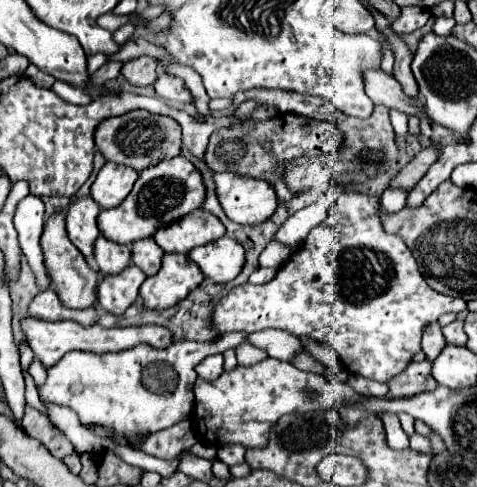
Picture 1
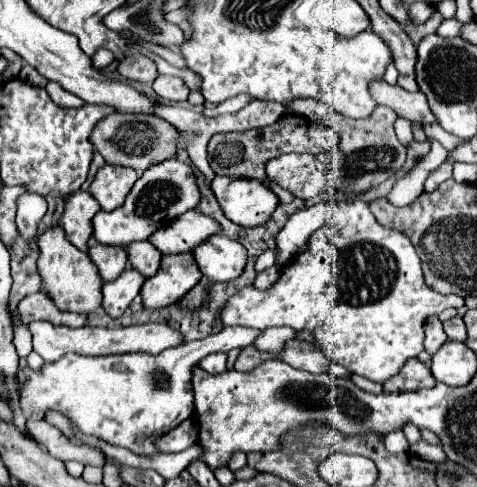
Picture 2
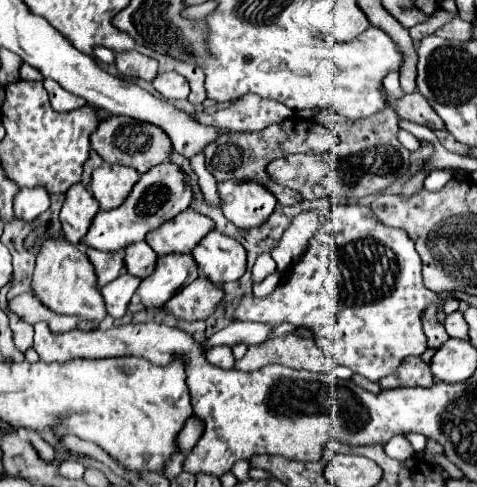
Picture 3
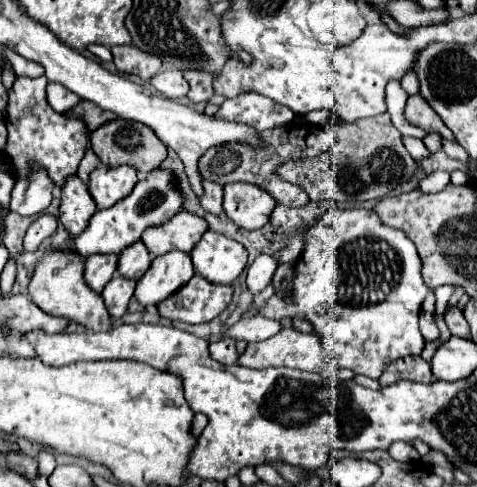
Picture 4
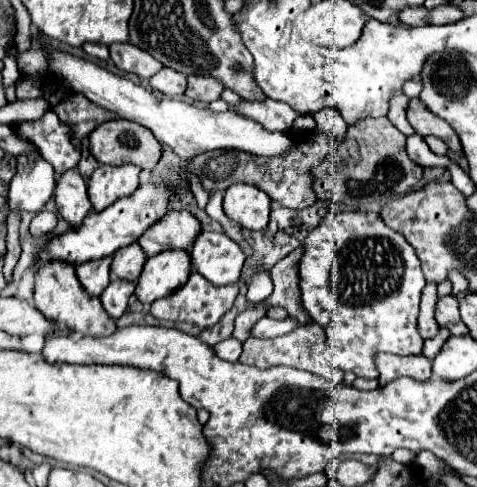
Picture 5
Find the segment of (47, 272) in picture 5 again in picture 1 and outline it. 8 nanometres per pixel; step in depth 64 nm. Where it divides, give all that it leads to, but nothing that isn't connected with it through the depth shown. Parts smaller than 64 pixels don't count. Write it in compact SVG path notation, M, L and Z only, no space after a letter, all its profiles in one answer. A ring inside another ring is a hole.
M58 212L52 218L48 218L48 222L44 224L44 234L40 238L44 264L48 266L48 276L60 302L66 308L88 308L96 302L96 284L100 282L100 276L96 270L88 266L84 256L80 256L80 252L76 252L74 244L68 240L64 218L66 218L66 212Z

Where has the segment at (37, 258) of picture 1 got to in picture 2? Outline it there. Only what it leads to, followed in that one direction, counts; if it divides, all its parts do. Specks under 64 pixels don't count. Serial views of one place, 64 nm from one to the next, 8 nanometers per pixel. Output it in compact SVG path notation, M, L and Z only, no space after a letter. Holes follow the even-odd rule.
M24 192L24 196L20 196L20 200L18 200L18 212L16 212L16 224L18 224L20 234L26 240L34 238L38 222L46 214L46 208L48 208L48 202L40 194Z

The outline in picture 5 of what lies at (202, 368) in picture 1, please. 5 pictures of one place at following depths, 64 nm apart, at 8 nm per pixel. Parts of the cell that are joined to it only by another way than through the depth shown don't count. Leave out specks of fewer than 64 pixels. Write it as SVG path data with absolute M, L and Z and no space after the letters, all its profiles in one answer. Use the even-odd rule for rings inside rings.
M228 338L228 340L222 340L214 346L214 352L216 356L220 356L222 360L228 360L228 362L238 362L240 354L242 354L242 342L236 340L236 338Z

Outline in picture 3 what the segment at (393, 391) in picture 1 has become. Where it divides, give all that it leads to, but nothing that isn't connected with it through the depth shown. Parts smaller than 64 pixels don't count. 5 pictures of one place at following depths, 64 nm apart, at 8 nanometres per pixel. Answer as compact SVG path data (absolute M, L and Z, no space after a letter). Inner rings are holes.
M408 356L396 368L396 372L382 378L380 388L396 388L396 386L432 386L434 376L430 378L430 366L416 356Z

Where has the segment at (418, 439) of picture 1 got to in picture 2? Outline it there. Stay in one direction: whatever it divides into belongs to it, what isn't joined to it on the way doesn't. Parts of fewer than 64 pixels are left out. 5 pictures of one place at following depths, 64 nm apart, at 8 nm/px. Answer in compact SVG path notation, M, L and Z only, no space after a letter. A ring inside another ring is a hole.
M423 439L419 440L416 444L411 445L410 452L422 459L436 463L442 463L447 460L447 456L441 445L430 445Z

